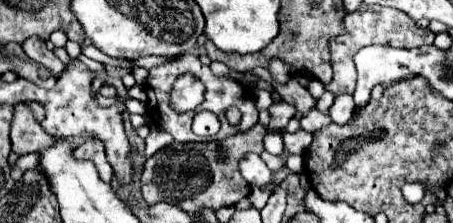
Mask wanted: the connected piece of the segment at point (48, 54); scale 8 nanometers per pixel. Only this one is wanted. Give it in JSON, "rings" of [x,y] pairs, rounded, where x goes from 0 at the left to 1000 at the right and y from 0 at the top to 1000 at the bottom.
{"rings":[[[60,170],[51,188],[51,224],[60,233],[64,260],[95,287],[117,350],[130,350],[135,323],[143,314],[143,287],[113,224],[104,224],[104,206],[99,206],[99,188],[91,170]]]}

